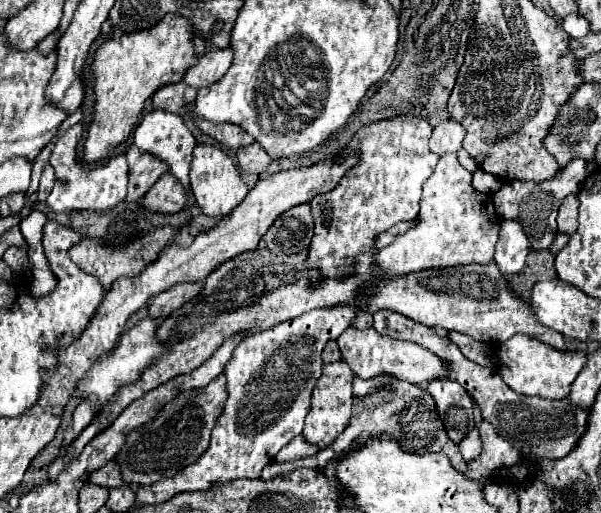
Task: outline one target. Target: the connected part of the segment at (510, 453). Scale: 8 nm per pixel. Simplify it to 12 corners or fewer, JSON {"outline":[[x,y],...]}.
{"outline":[[489,423],[479,433],[483,453],[469,461],[467,477],[481,481],[497,467],[521,459]]}

